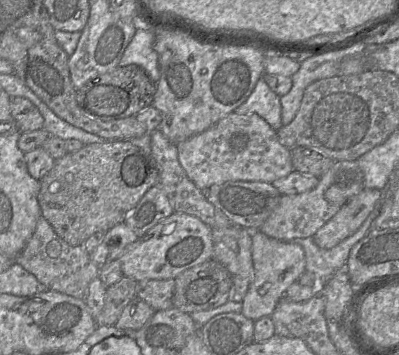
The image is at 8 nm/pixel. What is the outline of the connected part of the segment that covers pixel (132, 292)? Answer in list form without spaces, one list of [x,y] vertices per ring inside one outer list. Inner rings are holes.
[[[123,276],[119,281],[107,287],[105,303],[97,325],[114,325],[125,306],[136,297],[138,282]]]

